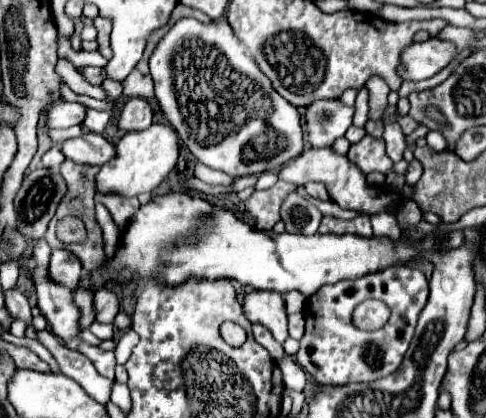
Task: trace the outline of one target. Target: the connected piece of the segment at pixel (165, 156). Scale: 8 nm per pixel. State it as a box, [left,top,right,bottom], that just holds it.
[96,123,178,197]

